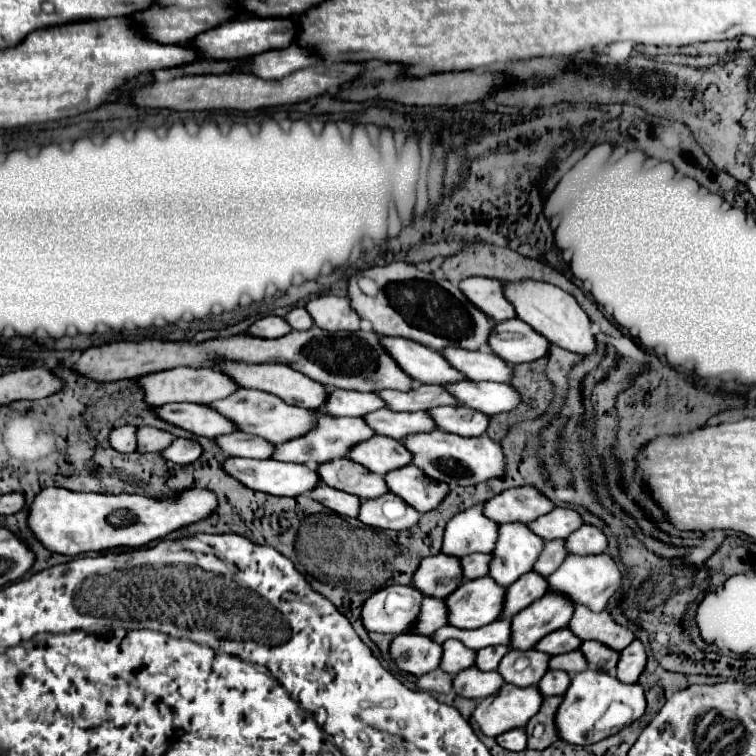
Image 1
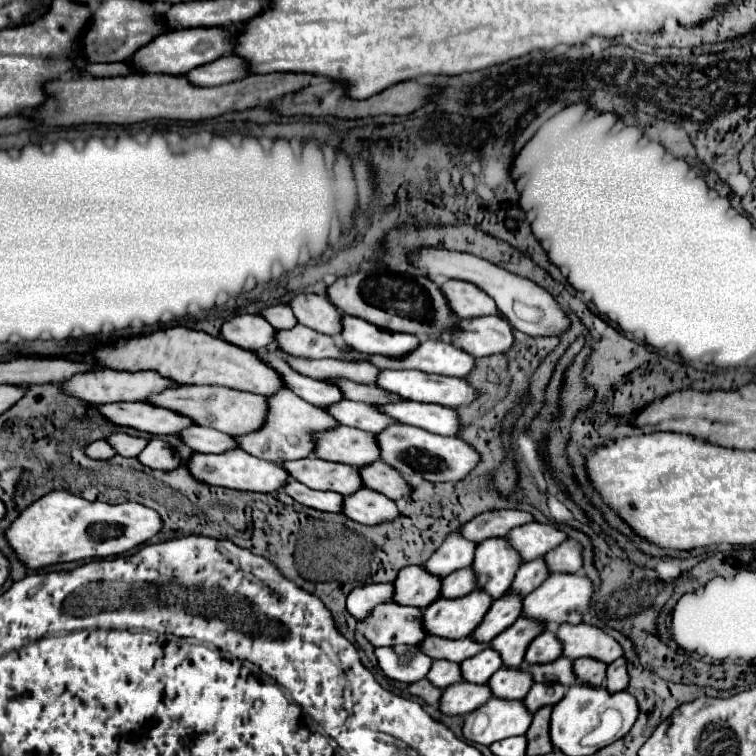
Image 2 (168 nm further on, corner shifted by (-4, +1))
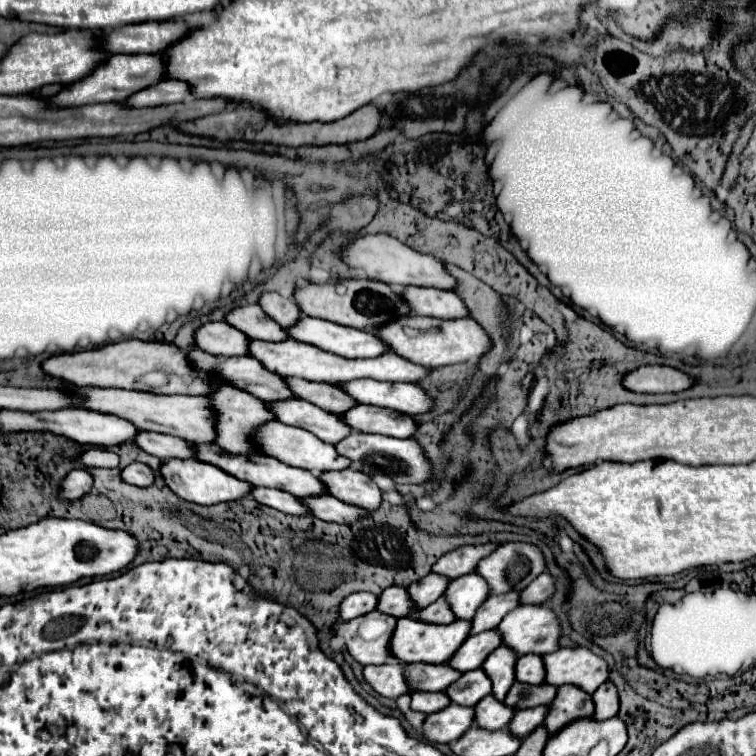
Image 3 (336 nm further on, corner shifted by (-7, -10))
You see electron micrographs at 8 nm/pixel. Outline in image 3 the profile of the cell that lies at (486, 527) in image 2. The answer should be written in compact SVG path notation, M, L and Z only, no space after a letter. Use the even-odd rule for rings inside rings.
M488 543L488 545L476 545L476 547L458 547L446 555L442 555L438 559L438 563L434 563L432 573L444 575L448 579L456 579L462 577L466 573L472 573L478 565L480 559L484 559L488 553L492 553L498 545Z

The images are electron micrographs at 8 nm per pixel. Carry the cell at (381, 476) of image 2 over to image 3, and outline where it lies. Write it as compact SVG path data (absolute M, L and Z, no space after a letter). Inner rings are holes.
M342 469L342 471L326 471L320 473L322 483L330 487L330 495L336 499L348 499L346 503L362 507L362 509L378 509L382 501L382 491L378 485L364 473Z

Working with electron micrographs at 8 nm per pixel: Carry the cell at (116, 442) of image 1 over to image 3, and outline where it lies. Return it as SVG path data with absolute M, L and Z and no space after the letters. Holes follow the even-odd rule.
M72 469L58 485L58 499L60 501L74 501L80 499L86 491L90 491L92 477L86 473L86 469Z

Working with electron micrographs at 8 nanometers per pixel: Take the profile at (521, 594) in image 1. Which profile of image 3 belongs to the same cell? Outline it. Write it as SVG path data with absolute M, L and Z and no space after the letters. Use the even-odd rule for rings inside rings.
M486 631L474 637L468 637L456 651L456 655L450 657L448 665L452 665L456 671L460 673L468 673L478 669L484 659L496 649L500 647L502 637L498 635L498 631Z

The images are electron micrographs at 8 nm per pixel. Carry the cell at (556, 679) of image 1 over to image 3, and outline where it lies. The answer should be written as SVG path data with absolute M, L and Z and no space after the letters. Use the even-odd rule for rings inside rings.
M534 707L534 709L522 709L514 713L514 719L510 719L508 723L508 731L512 735L518 735L518 739L524 739L526 735L530 735L538 725L542 725L544 717L546 717L546 709L548 707Z

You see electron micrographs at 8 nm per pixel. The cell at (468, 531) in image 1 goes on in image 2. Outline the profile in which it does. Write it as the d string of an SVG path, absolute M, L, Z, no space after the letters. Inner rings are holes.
M455 530L455 532L451 532L451 536L447 536L447 540L443 540L443 544L435 552L435 556L431 556L427 560L425 568L431 574L447 576L459 568L471 566L471 560L475 558L475 548L477 548L477 544L471 544L471 540L463 540L459 536L459 530Z

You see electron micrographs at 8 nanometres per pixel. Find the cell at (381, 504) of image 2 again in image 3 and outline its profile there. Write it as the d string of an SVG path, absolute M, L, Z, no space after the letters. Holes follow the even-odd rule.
M318 495L318 499L300 499L300 503L308 507L314 517L322 521L334 521L334 523L354 523L362 517L364 511L360 507L342 503L330 495Z

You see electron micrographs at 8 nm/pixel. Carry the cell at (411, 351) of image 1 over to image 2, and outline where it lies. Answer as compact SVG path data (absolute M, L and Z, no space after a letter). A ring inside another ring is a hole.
M343 316L343 340L367 356L407 356L419 346L419 338L399 332L383 332L367 320Z

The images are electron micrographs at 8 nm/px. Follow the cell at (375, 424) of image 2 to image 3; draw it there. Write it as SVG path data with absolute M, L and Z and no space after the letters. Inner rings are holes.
M296 397L270 403L270 411L278 415L280 423L302 427L330 445L352 433L350 427L338 419L338 415L330 415L328 411L322 411L320 407L314 407L312 403L306 403Z

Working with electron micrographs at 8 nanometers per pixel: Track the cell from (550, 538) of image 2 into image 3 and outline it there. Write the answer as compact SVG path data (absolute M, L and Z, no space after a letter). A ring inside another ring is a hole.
M506 543L484 557L474 573L488 583L490 597L506 591L522 591L540 573L544 573L544 555L530 543Z

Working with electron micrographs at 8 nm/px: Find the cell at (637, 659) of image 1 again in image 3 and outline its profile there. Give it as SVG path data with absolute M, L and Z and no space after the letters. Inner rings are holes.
M606 681L602 683L602 687L598 687L598 691L594 691L592 695L594 699L594 719L602 721L602 719L610 719L618 713L618 707L620 707L620 699L618 699L618 691L614 687L614 683Z

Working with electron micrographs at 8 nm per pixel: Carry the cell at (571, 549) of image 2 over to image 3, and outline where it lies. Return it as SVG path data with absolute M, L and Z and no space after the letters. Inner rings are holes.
M542 573L534 583L520 591L520 605L542 605L554 593L554 579Z

